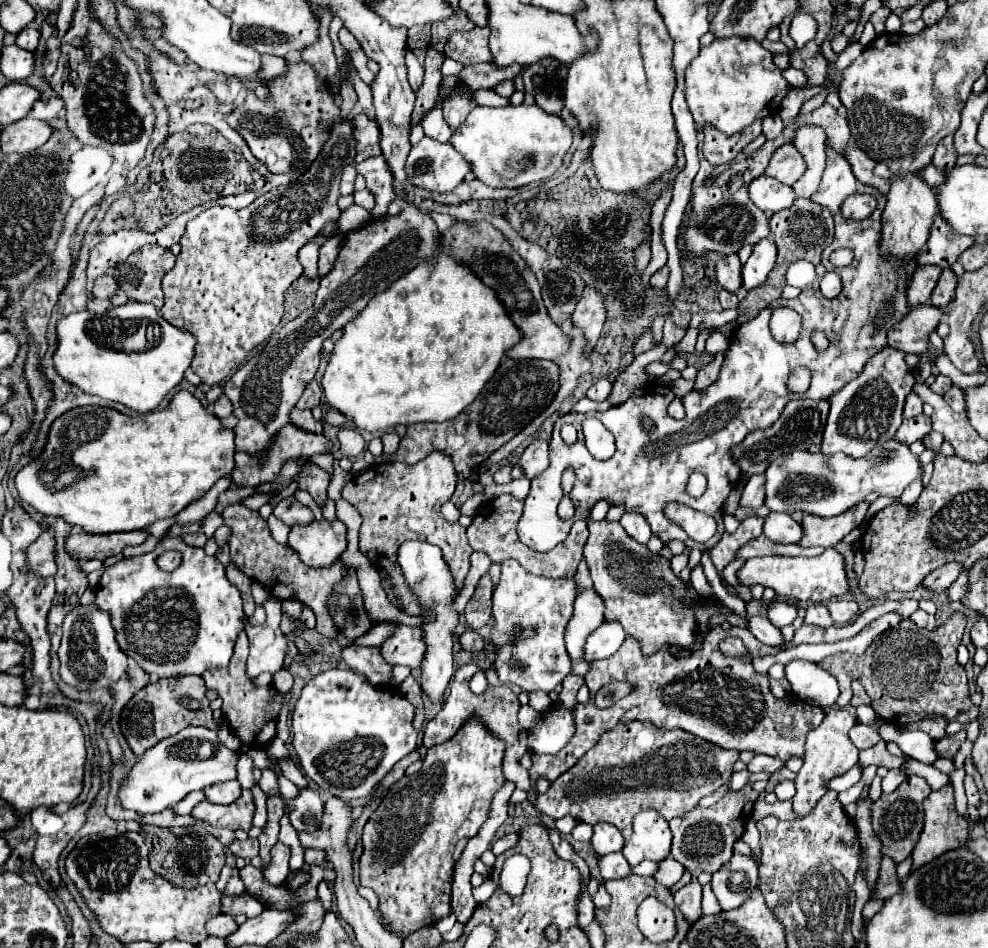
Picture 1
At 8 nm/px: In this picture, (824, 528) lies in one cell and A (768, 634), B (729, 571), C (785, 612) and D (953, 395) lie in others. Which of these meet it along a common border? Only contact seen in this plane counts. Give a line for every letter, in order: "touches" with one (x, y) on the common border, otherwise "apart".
A: apart
B: apart
C: apart
D: apart

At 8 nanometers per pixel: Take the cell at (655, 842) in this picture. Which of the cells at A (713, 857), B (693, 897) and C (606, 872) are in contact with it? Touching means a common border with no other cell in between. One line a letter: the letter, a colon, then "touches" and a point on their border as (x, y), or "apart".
A: touches (671, 838)
B: apart
C: touches (625, 858)

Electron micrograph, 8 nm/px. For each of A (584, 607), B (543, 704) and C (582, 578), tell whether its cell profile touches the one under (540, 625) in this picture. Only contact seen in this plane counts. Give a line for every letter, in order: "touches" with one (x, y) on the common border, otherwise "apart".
A: touches (565, 630)
B: touches (539, 690)
C: touches (575, 587)

